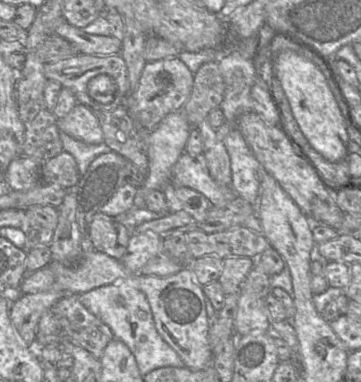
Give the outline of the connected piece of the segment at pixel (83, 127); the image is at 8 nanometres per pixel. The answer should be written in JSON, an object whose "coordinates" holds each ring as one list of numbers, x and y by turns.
{"coordinates":[[76,104,63,118,57,120,61,131,87,144,101,144,103,131,94,110]]}

